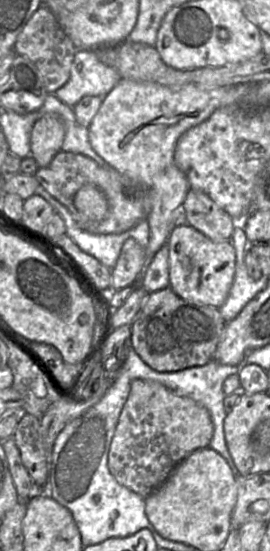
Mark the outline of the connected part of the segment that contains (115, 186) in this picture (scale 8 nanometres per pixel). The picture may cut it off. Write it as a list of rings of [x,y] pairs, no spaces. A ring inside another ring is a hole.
[[[60,151],[47,167],[40,167],[34,174],[39,184],[64,205],[77,226],[90,234],[118,234],[147,219],[151,211],[151,191],[147,185],[118,172],[113,167],[102,167],[82,154]],[[86,184],[97,186],[106,196],[108,212],[101,221],[91,221],[80,214],[74,205],[74,197]]]

